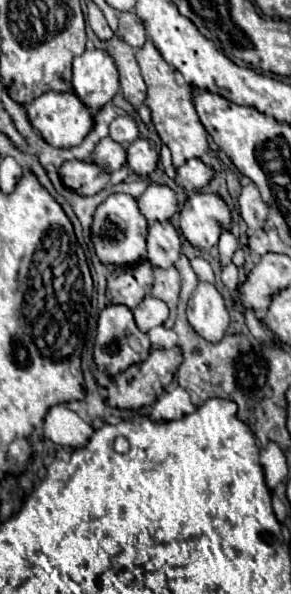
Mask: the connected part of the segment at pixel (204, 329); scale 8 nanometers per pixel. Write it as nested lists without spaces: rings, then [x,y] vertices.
[[[199,282],[191,304],[187,308],[187,318],[193,330],[209,342],[219,342],[229,326],[229,312],[225,308],[223,296],[211,282]]]

